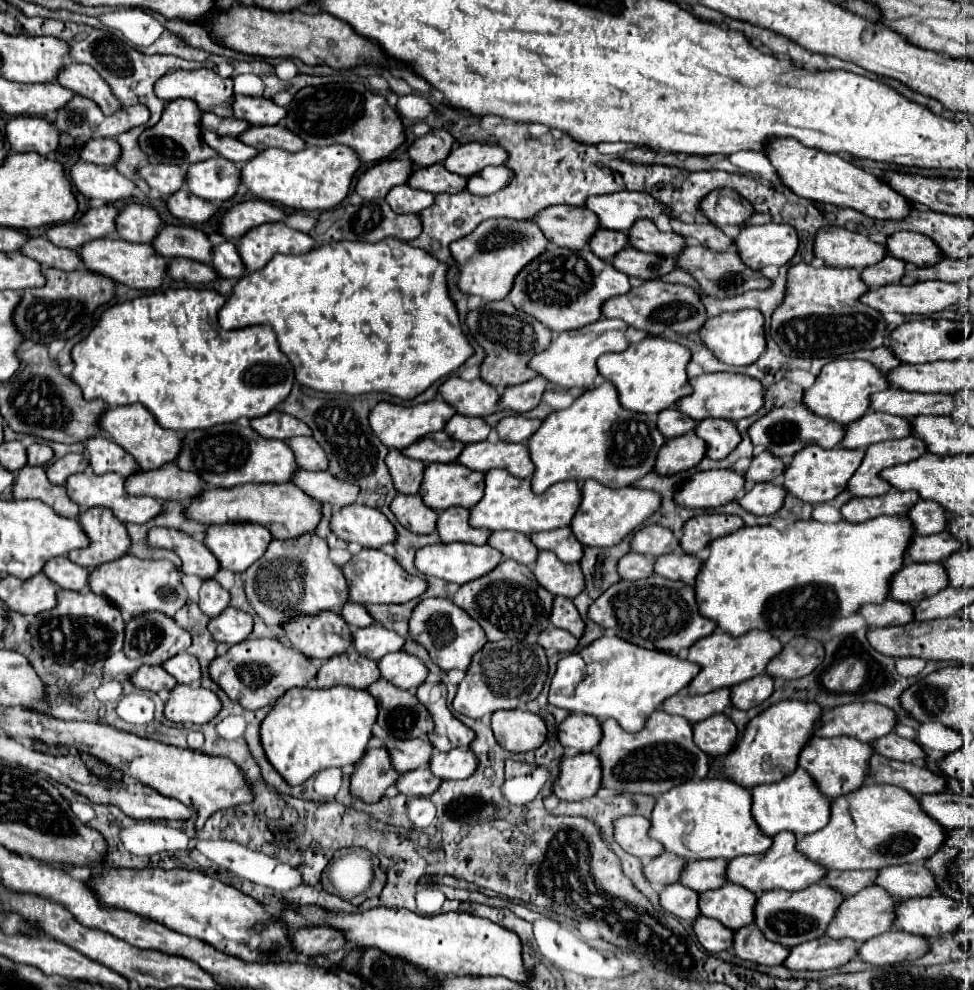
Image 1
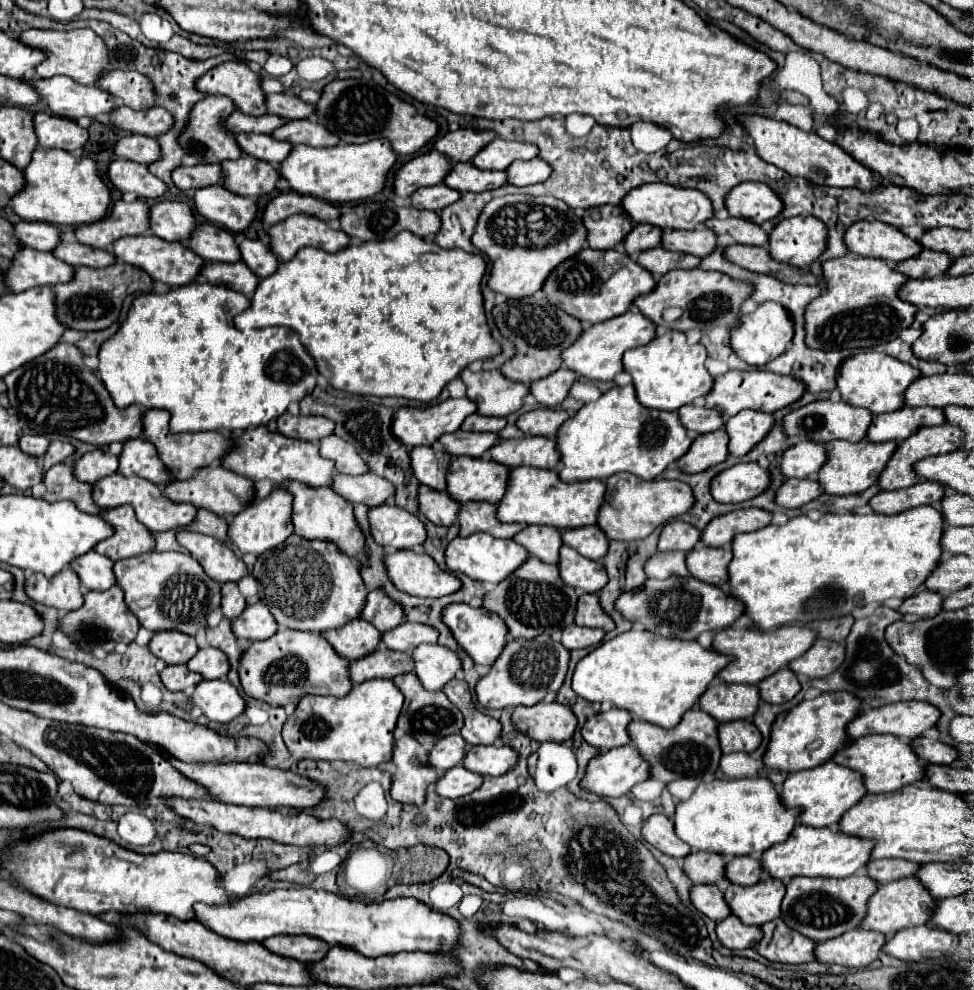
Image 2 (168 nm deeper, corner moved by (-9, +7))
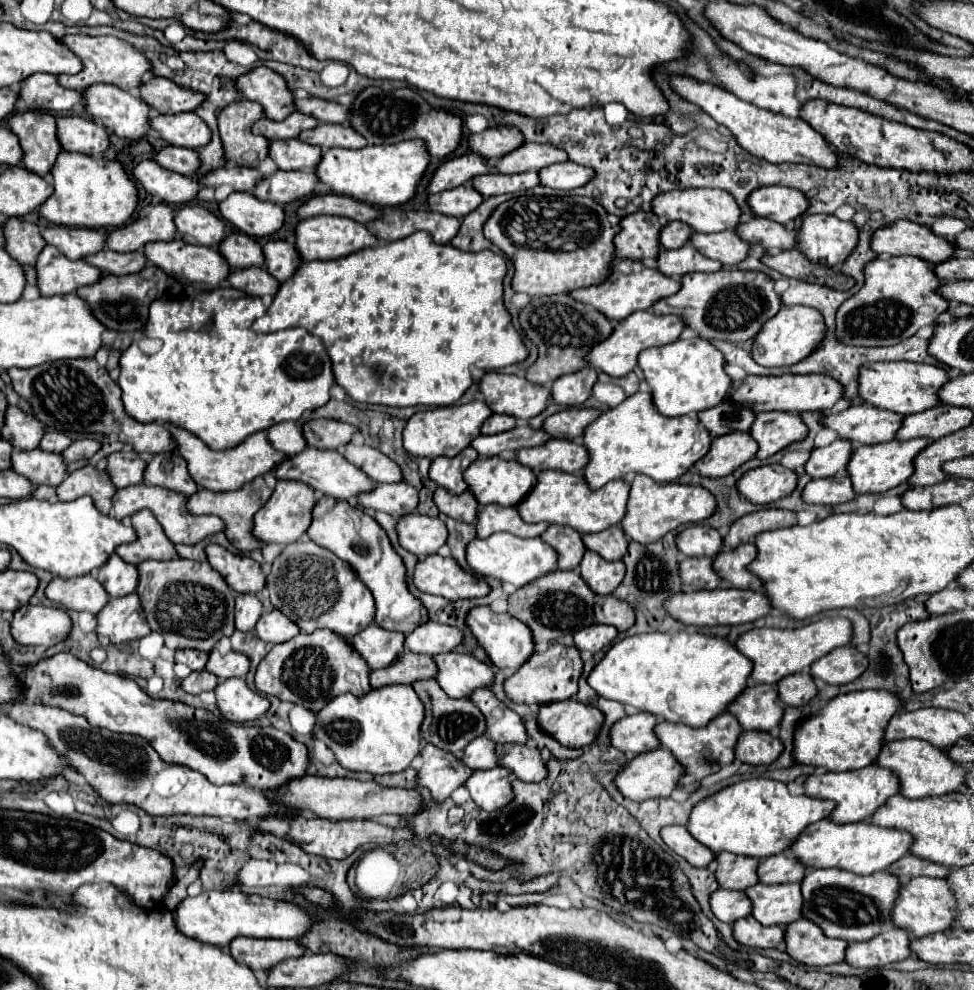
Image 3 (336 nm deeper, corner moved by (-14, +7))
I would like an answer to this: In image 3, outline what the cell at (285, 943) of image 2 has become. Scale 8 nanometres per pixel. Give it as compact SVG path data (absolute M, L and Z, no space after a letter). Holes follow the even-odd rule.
M234 938L230 942L230 954L236 962L250 966L252 970L270 970L288 958L300 958L308 950L296 940L250 940L250 938Z

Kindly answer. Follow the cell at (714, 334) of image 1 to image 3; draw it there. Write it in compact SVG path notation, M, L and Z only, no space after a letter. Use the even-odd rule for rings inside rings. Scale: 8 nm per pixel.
M782 306L782 310L770 318L754 338L752 358L760 366L792 366L804 360L824 338L826 326L822 314L808 306Z

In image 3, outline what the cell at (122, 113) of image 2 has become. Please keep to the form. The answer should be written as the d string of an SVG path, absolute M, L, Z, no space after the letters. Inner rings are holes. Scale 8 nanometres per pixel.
M182 112L172 116L154 116L150 118L152 130L160 134L162 140L166 140L172 146L184 146L184 148L198 148L210 140L208 126L194 114L194 112Z

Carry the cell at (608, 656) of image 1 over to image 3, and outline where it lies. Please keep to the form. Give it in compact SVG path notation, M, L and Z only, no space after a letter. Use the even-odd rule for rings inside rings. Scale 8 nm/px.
M650 632L650 634L628 636L616 642L606 652L606 656L592 668L588 676L588 684L602 698L616 700L622 704L632 704L638 710L654 714L658 720L700 728L706 726L716 714L724 712L726 706L746 688L750 670L752 670L752 662L722 638L700 632L674 632L674 634Z

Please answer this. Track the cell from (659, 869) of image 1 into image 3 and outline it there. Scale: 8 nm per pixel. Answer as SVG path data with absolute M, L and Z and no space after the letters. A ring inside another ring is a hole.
M718 852L716 854L716 882L720 888L728 890L746 890L748 886L758 884L756 868L758 858L742 858L730 852Z

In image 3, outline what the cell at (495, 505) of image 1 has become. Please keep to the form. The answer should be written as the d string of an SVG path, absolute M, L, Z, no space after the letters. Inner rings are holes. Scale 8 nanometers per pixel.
M542 470L536 476L534 488L524 496L524 500L516 506L516 510L524 522L562 524L578 530L580 534L590 534L606 530L624 518L628 492L630 488L622 480L612 480L600 490L590 490L582 476L566 474L560 470Z

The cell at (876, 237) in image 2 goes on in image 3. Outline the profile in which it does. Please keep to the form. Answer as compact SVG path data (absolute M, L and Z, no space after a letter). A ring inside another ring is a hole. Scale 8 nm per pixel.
M896 220L878 228L870 238L870 248L876 256L918 256L930 264L940 264L954 254L954 246L948 240L908 220Z

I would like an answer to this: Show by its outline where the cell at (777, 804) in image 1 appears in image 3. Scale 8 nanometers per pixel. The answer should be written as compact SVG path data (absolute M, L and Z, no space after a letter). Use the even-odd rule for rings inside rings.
M870 764L866 768L850 770L850 772L814 772L806 778L804 790L806 790L806 796L810 798L836 802L836 808L830 814L830 820L838 824L848 824L848 822L860 822L870 818L874 810L882 802L886 802L888 796L894 796L898 792L898 780L890 770Z

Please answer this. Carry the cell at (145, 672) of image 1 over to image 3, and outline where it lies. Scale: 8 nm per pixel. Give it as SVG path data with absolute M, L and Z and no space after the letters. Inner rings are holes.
M200 670L200 672L190 672L190 676L182 678L180 688L190 694L200 694L204 690L214 690L216 684L218 684L218 678L214 674Z

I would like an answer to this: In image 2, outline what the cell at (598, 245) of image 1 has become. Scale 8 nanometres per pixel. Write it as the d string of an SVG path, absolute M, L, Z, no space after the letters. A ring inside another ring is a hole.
M637 224L625 238L623 248L627 254L633 252L643 252L649 248L657 248L661 244L661 234L663 230L659 226L649 226L649 224Z

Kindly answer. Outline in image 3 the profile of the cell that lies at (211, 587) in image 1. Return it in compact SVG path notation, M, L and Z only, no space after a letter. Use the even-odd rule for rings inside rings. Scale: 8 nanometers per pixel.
M236 594L236 628L242 632L248 632L254 628L254 622L258 622L262 612L262 604L254 594Z

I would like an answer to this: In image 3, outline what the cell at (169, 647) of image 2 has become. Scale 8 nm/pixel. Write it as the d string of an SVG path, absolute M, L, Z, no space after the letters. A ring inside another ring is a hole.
M184 648L184 650L176 650L174 654L176 662L182 662L186 666L190 666L190 670L202 670L206 666L206 658L208 654L202 650L192 650L192 648Z

